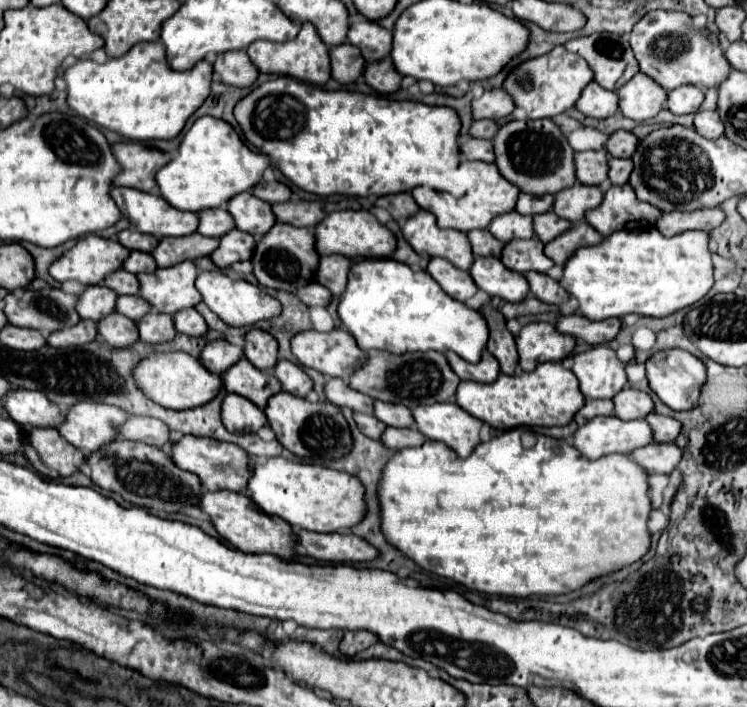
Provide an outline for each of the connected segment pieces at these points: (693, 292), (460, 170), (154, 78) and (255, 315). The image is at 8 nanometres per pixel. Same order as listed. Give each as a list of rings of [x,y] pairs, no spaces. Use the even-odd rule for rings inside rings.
[[[655,227],[639,233],[615,231],[599,245],[579,247],[565,261],[559,285],[579,301],[579,311],[591,321],[627,313],[667,317],[697,303],[713,287],[709,237],[703,231],[663,237]]]
[[[459,161],[457,169],[449,173],[449,179],[451,179],[451,191],[433,191],[433,189],[423,189],[423,187],[415,187],[411,191],[419,207],[437,217],[437,225],[441,229],[457,229],[457,231],[487,229],[489,221],[495,215],[507,213],[515,207],[515,201],[519,195],[519,189],[507,179],[503,179],[495,163]]]
[[[161,41],[137,43],[123,57],[99,65],[91,59],[77,59],[63,71],[67,83],[67,105],[89,123],[109,129],[131,141],[173,139],[185,121],[201,107],[211,91],[213,67],[207,61],[187,71],[175,71],[165,61]]]
[[[201,271],[197,275],[195,287],[201,293],[203,303],[215,315],[219,315],[227,325],[233,325],[233,327],[253,325],[257,321],[263,321],[263,319],[269,319],[269,317],[275,317],[281,313],[281,303],[275,297],[261,293],[261,289],[257,285],[251,285],[243,279],[231,279],[221,271]]]

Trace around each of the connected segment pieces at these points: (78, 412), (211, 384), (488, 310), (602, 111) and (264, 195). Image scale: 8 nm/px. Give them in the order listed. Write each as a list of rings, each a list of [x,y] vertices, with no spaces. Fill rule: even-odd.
[[[83,401],[67,409],[63,421],[55,427],[71,445],[85,455],[97,447],[109,443],[117,435],[117,427],[127,419],[127,413],[119,407]]]
[[[153,351],[133,367],[135,385],[147,395],[147,399],[159,403],[165,409],[191,409],[213,399],[221,389],[221,379],[209,373],[197,357],[185,351]]]
[[[491,303],[483,305],[479,313],[487,319],[487,327],[489,327],[487,351],[499,361],[501,371],[505,375],[513,375],[517,371],[517,349],[511,331],[505,327],[503,313]]]
[[[591,81],[583,89],[583,93],[577,99],[575,107],[587,117],[605,119],[605,117],[609,117],[609,115],[613,115],[617,111],[617,93],[607,91],[603,87],[599,87],[595,81]]]
[[[259,181],[253,189],[251,195],[267,201],[267,203],[279,203],[279,201],[287,201],[291,197],[291,189],[279,181],[267,183],[267,181]]]

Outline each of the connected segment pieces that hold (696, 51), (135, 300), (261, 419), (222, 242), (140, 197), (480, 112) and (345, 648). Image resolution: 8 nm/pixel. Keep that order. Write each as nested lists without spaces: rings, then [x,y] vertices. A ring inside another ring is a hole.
[[[651,11],[643,15],[633,27],[629,43],[639,61],[641,73],[649,75],[667,91],[685,83],[693,83],[701,89],[717,87],[731,69],[717,39],[705,29],[695,29],[691,17],[681,11]]]
[[[119,295],[115,309],[119,313],[123,313],[125,317],[137,321],[151,309],[151,305],[147,301],[143,301],[139,295]]]
[[[227,393],[223,397],[221,419],[227,431],[233,433],[253,433],[267,423],[265,413],[259,407],[255,407],[255,403],[235,393]]]
[[[231,229],[219,239],[219,247],[209,257],[213,259],[213,263],[219,269],[225,269],[231,263],[249,259],[251,253],[253,253],[253,247],[255,247],[255,237],[253,235],[243,233],[239,229]]]
[[[113,187],[111,197],[115,199],[117,207],[121,209],[123,217],[131,223],[141,233],[149,233],[155,237],[171,237],[171,235],[191,235],[197,229],[197,213],[189,211],[179,211],[171,207],[161,195],[157,193],[145,193],[139,189],[129,189],[129,187]]]
[[[489,89],[479,99],[473,99],[473,119],[501,119],[515,109],[511,97],[501,89]]]
[[[347,631],[339,643],[339,651],[343,657],[351,659],[373,643],[377,643],[377,637],[371,631]]]

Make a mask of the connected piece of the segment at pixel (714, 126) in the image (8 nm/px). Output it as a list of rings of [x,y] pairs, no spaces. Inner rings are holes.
[[[697,111],[695,113],[695,129],[699,135],[707,139],[717,139],[723,135],[723,123],[717,111]]]

